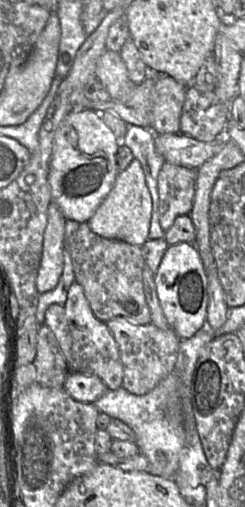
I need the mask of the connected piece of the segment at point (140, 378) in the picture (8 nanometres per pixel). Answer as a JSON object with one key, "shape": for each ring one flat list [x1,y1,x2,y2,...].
{"shape":[[122,316,105,322,117,343,123,365,122,387,135,395,144,395,166,378,176,364,180,337,171,328,160,329,152,323,140,325]]}

